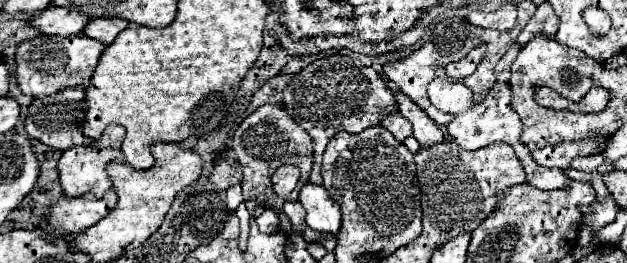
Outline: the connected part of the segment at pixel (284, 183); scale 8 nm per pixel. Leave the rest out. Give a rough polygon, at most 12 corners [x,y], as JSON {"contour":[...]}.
{"contour":[[280,166],[272,176],[276,194],[288,196],[296,188],[300,170]]}

